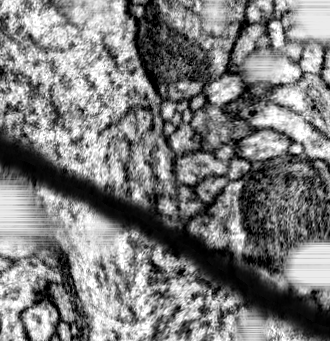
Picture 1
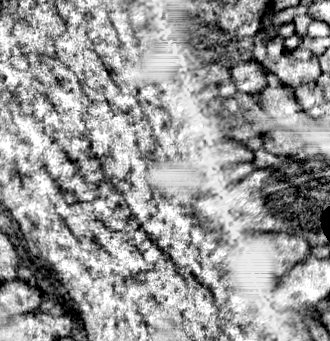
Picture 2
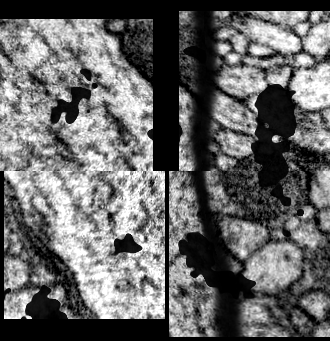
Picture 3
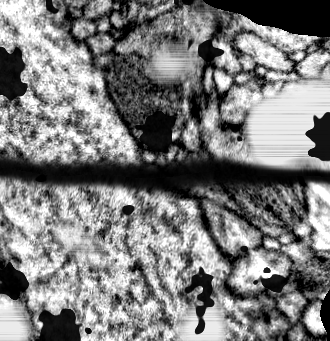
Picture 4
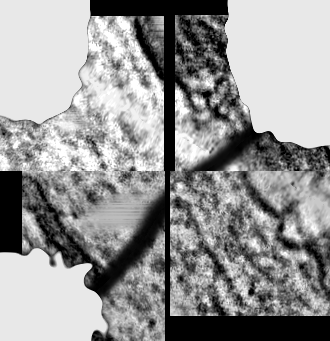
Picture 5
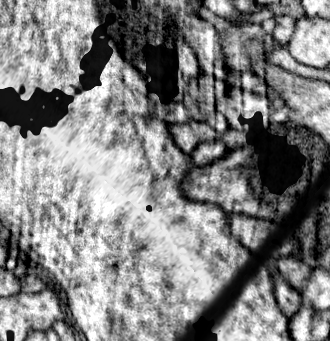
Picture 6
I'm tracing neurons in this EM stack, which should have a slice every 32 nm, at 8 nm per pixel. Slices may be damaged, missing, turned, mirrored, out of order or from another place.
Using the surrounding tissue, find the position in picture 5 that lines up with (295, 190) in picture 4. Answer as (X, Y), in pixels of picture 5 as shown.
(325, 163)

